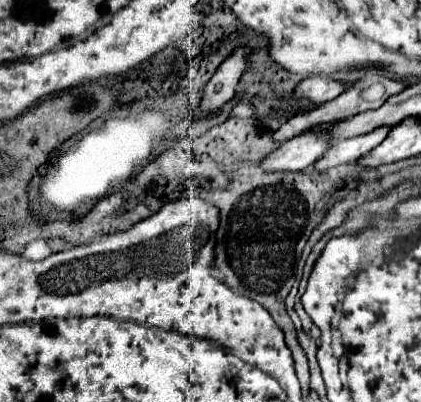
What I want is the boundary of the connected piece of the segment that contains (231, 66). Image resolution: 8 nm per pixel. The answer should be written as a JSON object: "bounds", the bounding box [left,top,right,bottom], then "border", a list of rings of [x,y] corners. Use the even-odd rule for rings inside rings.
{"bounds":[200,47,250,113],"border":[[[242,47],[236,49],[220,67],[218,71],[212,75],[212,79],[208,81],[208,85],[204,87],[204,97],[200,101],[200,111],[204,113],[214,113],[220,107],[224,107],[236,91],[236,83],[240,79],[240,75],[246,69],[246,57],[250,55],[250,49]]]}

